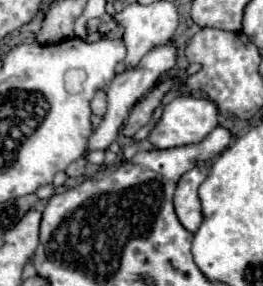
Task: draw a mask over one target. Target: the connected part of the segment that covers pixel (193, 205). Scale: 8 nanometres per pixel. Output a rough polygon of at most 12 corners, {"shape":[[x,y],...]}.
{"shape":[[203,165],[181,177],[175,213],[193,233],[203,219],[197,189],[207,177]]}

